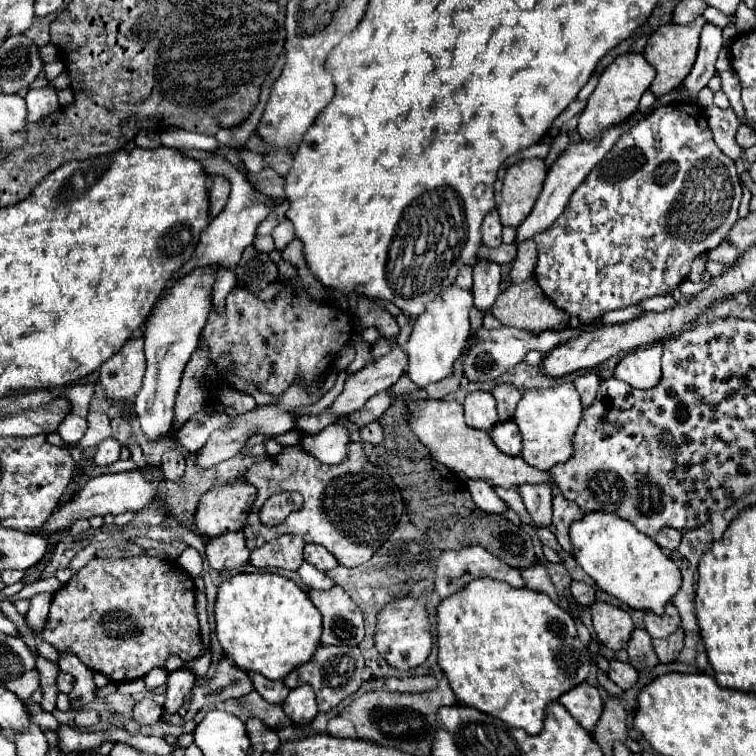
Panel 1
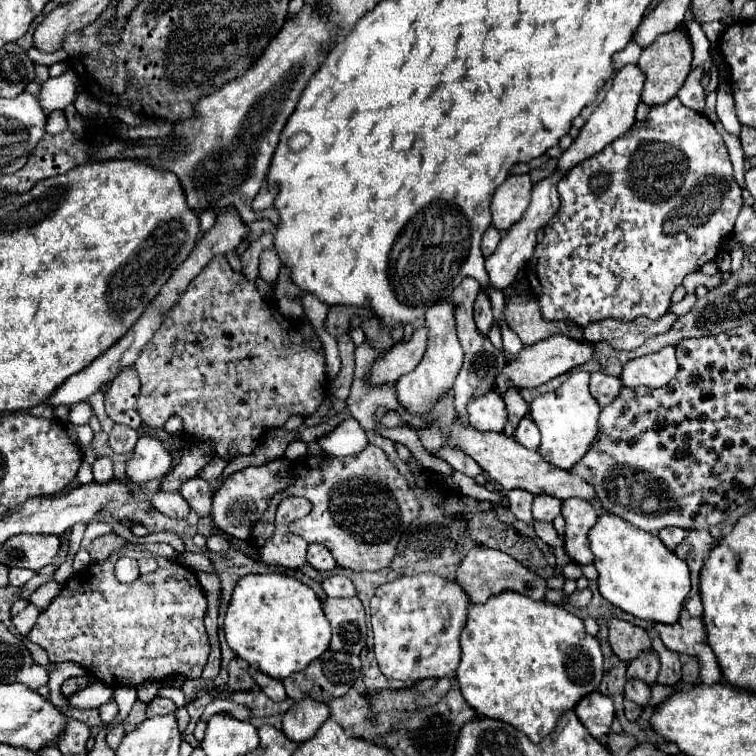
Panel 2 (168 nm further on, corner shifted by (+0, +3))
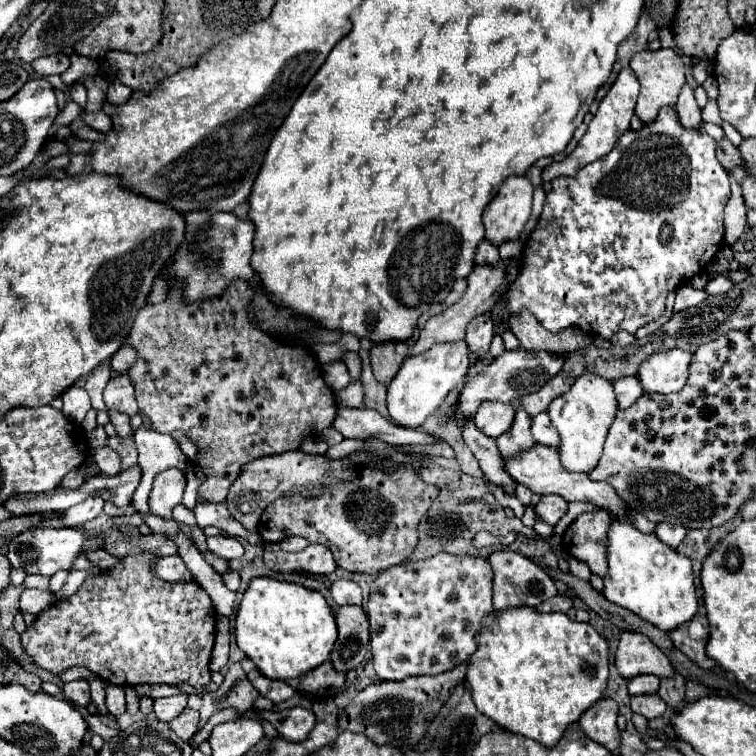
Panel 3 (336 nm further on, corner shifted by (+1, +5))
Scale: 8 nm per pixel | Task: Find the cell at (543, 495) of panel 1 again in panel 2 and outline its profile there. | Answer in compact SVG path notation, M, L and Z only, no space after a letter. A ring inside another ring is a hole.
M536 495L532 503L532 515L536 521L554 521L556 515L560 515L562 501L552 495Z

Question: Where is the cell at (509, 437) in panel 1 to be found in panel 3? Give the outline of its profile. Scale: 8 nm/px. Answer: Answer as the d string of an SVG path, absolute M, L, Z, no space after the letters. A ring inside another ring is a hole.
M539 413L537 417L533 417L531 431L533 431L533 437L539 445L559 447L559 431L555 431L555 427L551 427L547 413Z

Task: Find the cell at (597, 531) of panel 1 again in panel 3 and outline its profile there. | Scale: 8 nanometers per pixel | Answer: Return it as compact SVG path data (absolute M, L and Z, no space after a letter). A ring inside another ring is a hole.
M613 521L613 525L609 527L607 559L609 573L603 579L603 595L611 603L633 611L635 615L639 615L641 619L649 621L665 633L677 629L679 625L695 617L699 601L693 583L691 559L667 547L655 535L645 535L625 521Z

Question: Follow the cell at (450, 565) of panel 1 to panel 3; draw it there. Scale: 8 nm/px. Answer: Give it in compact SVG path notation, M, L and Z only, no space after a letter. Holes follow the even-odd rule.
M497 551L489 555L493 567L493 605L497 611L515 609L515 607L537 607L539 603L557 595L553 579L529 557L515 551Z

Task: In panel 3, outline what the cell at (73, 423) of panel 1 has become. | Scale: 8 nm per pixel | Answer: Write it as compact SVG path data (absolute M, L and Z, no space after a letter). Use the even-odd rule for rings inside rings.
M73 385L69 387L63 395L63 415L73 421L73 423L81 423L85 419L85 413L91 409L91 403L89 403L89 395L83 387L79 385Z

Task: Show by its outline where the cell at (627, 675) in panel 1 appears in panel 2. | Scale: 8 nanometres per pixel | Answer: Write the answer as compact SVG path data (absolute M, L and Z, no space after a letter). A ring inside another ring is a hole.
M628 679L626 687L624 687L624 695L626 695L626 699L630 699L634 703L644 705L650 699L650 687L640 679Z

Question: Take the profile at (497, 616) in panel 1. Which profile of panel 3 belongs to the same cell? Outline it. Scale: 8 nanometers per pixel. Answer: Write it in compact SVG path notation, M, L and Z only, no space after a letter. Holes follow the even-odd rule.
M533 607L497 611L485 623L477 635L479 649L471 655L467 667L467 683L471 685L475 705L507 731L553 747L563 731L571 723L577 723L579 717L603 697L609 675L607 641L589 623L571 621L565 613L537 613Z

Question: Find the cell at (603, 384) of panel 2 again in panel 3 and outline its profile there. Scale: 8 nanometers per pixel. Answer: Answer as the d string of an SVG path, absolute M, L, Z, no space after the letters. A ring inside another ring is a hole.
M625 377L625 379L617 379L613 383L615 393L617 393L617 401L619 401L619 409L627 409L635 403L635 399L639 399L639 395L645 395L643 385L639 383L637 377Z

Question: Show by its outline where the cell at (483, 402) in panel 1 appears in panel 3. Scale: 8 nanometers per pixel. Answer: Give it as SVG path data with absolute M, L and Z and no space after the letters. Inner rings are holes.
M481 403L473 423L489 437L497 439L499 435L511 429L515 419L515 405L513 403Z

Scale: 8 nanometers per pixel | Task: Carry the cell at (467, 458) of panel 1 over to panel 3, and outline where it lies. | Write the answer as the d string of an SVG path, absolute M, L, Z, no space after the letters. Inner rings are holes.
M535 445L533 449L529 451L523 451L511 459L505 461L505 469L509 471L509 475L529 487L533 493L537 495L549 495L549 493L557 493L561 495L565 501L583 501L583 503L593 503L595 507L599 509L607 509L609 513L613 513L615 517L623 519L623 521L629 521L629 515L627 515L627 503L617 495L615 487L609 487L607 483L603 481L591 481L587 473L573 473L573 471L567 471L561 461L559 461L559 449L557 447L545 447L545 445Z

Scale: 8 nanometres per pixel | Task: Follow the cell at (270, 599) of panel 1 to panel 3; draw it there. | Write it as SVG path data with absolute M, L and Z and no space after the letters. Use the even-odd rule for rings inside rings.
M257 577L249 583L249 589L245 591L239 605L235 635L239 649L259 667L247 673L249 681L263 697L271 699L273 703L293 697L295 689L285 681L299 677L327 661L337 641L335 617L321 593L269 577Z

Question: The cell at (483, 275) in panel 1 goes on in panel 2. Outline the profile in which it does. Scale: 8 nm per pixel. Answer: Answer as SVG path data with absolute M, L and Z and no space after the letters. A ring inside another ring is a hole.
M484 291L478 293L476 297L476 303L474 303L474 319L476 319L476 327L482 331L482 333L488 333L488 329L492 327L492 305L490 305L490 299Z

